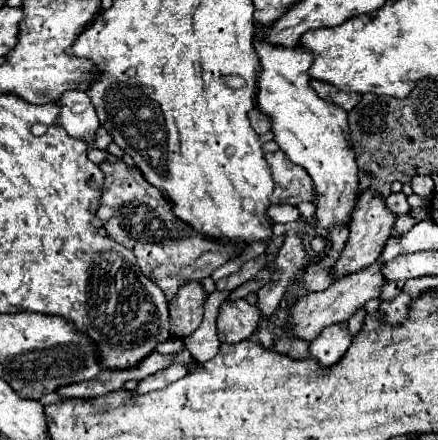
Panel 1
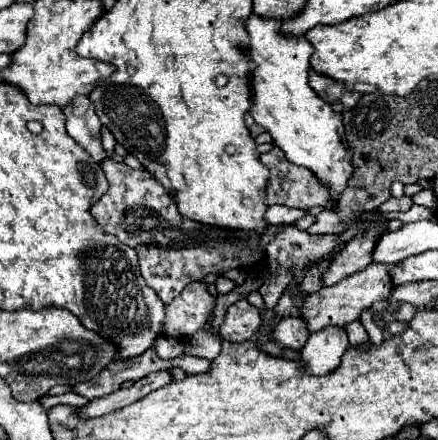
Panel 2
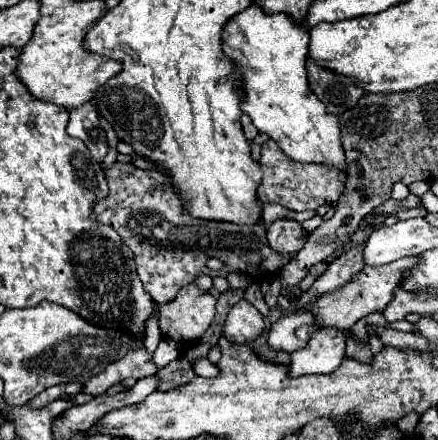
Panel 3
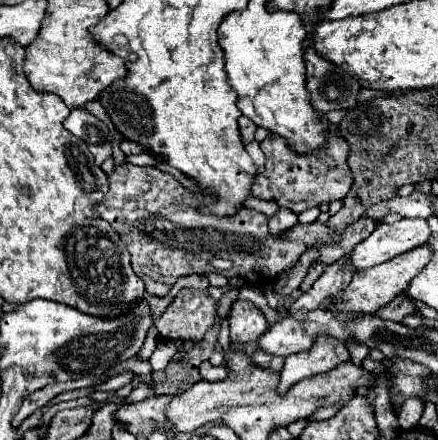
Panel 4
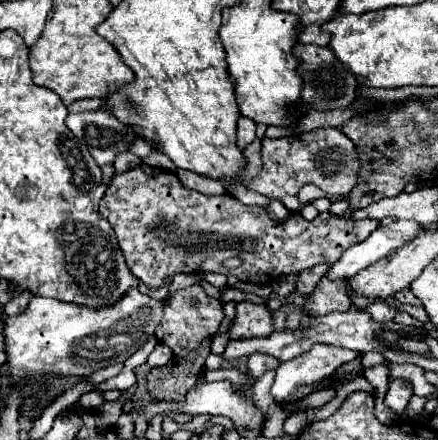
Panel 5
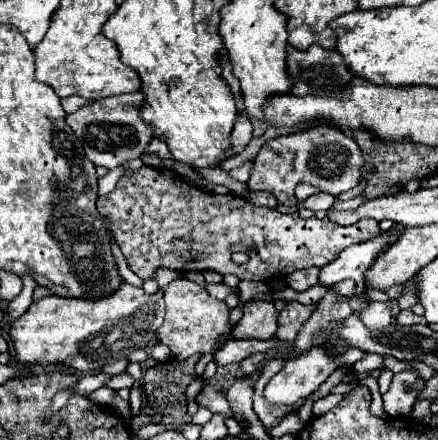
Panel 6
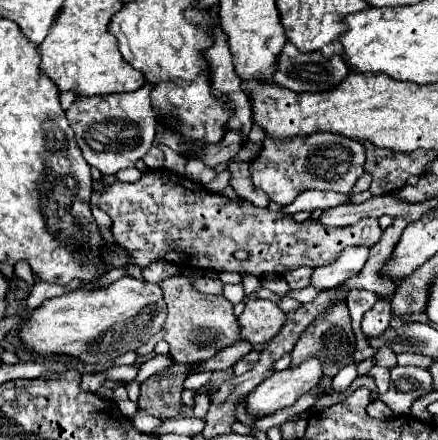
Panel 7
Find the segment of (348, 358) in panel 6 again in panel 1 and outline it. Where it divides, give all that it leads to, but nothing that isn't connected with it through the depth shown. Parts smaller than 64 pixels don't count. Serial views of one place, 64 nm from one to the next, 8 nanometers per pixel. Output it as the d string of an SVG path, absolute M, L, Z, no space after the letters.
M346 324L328 326L316 340L310 342L310 358L314 358L322 368L330 368L344 356L350 342L352 336Z

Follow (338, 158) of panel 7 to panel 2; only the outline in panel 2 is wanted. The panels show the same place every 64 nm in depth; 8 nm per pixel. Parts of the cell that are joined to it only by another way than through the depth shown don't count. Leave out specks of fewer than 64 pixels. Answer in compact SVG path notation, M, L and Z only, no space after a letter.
M272 146L270 152L260 154L260 162L270 170L268 186L266 186L266 204L284 204L290 208L314 208L314 206L326 206L330 202L330 190L316 178L316 174L304 166L296 166L286 160L284 152L278 146Z

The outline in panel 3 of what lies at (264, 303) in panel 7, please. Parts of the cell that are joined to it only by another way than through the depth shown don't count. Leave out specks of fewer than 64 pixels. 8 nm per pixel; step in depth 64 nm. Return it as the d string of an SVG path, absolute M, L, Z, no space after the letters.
M246 300L236 302L228 312L224 324L224 336L234 344L250 344L262 332L264 332L262 314Z

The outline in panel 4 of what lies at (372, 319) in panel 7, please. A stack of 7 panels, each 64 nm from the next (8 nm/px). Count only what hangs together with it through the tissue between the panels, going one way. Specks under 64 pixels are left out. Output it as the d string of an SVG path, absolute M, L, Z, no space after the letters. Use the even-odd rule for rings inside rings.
M398 296L398 298L396 298L396 300L392 300L390 304L386 304L386 306L378 308L374 314L376 314L378 318L382 318L382 320L402 322L402 318L404 318L406 314L410 314L410 310L412 310L412 312L416 310L416 308L414 308L414 304L412 304L408 298ZM410 306L412 306L412 308L410 308Z

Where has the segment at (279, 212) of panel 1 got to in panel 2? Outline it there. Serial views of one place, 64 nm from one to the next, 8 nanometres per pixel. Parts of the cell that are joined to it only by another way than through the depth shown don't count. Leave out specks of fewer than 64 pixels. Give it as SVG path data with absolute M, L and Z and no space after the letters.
M268 206L264 220L268 224L292 224L300 218L304 218L308 212L298 210L298 208L288 208L288 206Z

